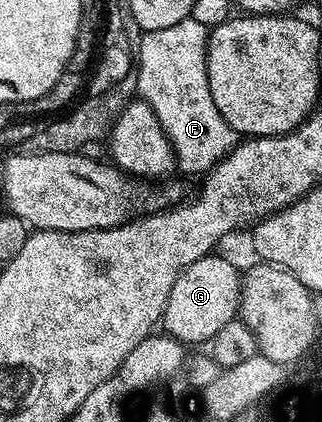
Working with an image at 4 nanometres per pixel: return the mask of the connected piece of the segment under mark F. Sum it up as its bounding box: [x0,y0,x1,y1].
[134,16,237,174]

